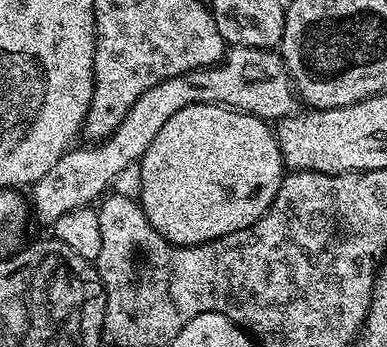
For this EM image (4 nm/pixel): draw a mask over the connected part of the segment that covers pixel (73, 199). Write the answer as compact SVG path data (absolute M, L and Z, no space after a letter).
M232 46L224 53L222 62L161 80L161 84L149 88L149 92L142 94L137 104L129 108L119 127L108 138L96 141L92 150L72 148L63 154L31 188L32 213L47 224L54 224L57 216L65 216L65 212L73 212L73 208L91 206L94 198L98 199L112 185L123 168L143 157L145 148L153 144L153 136L161 132L163 125L189 104L217 104L255 114L264 120L278 120L296 113L295 102L297 95L291 77L274 49Z

